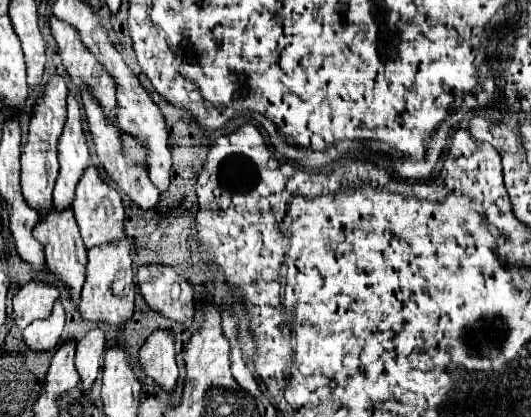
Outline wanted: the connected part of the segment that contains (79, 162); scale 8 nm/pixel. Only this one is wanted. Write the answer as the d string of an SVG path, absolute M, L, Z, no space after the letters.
M68 95L68 119L58 141L58 161L60 175L54 187L54 207L60 213L72 209L78 179L82 179L82 171L90 165L90 151L82 131L82 109L72 95Z

